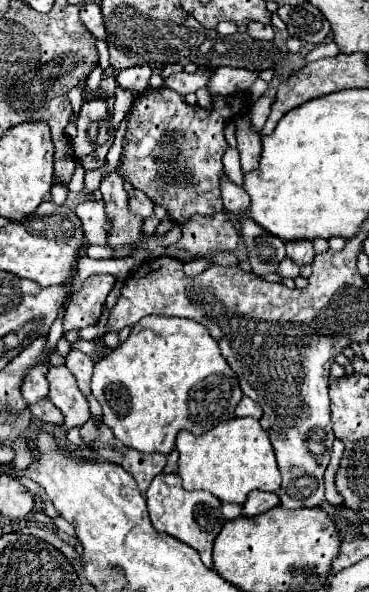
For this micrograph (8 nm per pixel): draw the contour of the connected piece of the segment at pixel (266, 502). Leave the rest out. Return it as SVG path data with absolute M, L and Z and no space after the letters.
M254 490L248 494L248 500L246 504L242 506L242 514L244 516L254 516L254 514L262 514L270 508L276 508L280 506L280 500L276 494L270 494L270 492L260 492L260 490Z

